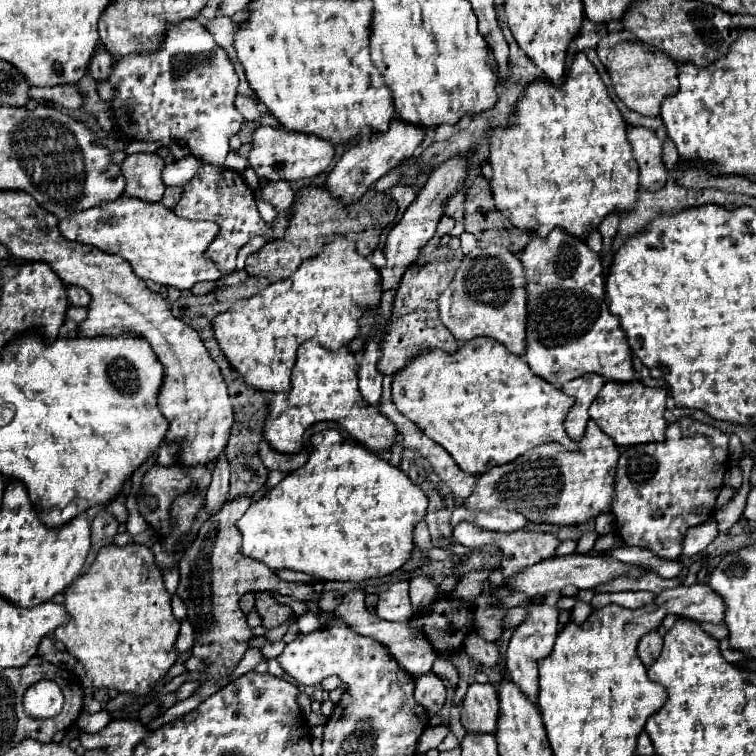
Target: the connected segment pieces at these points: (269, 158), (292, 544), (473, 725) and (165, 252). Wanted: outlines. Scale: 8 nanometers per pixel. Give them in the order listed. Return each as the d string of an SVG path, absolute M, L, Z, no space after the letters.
M260 125L252 137L252 151L250 151L250 167L256 175L264 181L296 181L296 179L312 179L328 169L334 157L334 143L322 141L318 135L310 133L296 133L274 129L270 125Z
M336 429L326 431L326 437L316 433L310 441L312 451L306 465L288 473L262 499L252 503L236 523L242 535L242 553L266 563L270 569L302 571L328 581L358 583L400 569L414 549L412 529L424 519L428 505L426 493L414 485L404 471L380 459L366 447L344 441Z
M472 683L462 699L462 725L466 731L494 733L498 719L498 695L492 683Z
M120 195L116 201L100 203L76 217L66 217L58 223L62 235L70 241L94 245L106 253L120 253L140 279L150 279L176 289L192 289L198 281L220 279L222 273L204 257L204 251L218 235L218 225L212 221L190 221L174 215L164 203L146 203L142 199Z

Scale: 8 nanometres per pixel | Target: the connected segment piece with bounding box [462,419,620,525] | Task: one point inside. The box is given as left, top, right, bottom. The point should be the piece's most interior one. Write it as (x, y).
(550, 484)

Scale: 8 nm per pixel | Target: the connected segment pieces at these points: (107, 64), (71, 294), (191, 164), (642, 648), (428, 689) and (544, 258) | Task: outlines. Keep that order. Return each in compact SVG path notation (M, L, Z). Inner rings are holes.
M100 47L100 49L92 55L90 65L88 65L92 77L94 77L94 79L100 79L100 81L108 79L108 73L110 73L112 61L114 61L114 57L112 57L104 47Z
M70 285L70 287L68 287L68 301L70 301L70 305L76 305L76 307L88 307L90 295L88 295L88 291L84 291L82 287Z
M186 155L170 165L164 167L164 173L162 173L162 181L164 185L176 185L176 187L184 187L198 171L198 167L202 167L202 159L194 157L194 155Z
M652 629L650 633L646 633L638 641L638 657L642 659L642 663L646 667L650 667L658 659L660 651L662 651L662 635L656 629Z
M424 673L418 675L414 681L416 681L414 699L428 711L428 715L436 715L446 701L446 687L442 679L434 673Z
M550 231L548 237L540 237L540 235L532 235L532 241L520 251L520 261L526 273L526 309L528 309L528 323L526 323L526 351L524 351L524 359L530 365L530 369L540 375L542 379L546 379L548 383L552 383L554 387L562 387L566 381L576 379L584 373L598 373L608 381L632 381L634 379L634 369L632 369L632 353L630 347L626 345L626 337L620 329L618 317L612 315L608 311L608 303L606 303L606 295L604 295L604 267L602 267L602 257L594 251L590 251L590 247L586 243L582 243L582 239L574 239L574 235L566 235L566 231Z

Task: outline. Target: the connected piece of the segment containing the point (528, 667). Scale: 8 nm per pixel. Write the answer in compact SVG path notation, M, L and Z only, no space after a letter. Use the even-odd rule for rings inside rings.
M530 603L526 605L526 619L514 629L512 639L508 643L508 651L506 651L506 669L512 677L514 683L518 683L518 687L532 699L536 701L538 695L538 661L542 657L548 657L552 647L554 647L554 639L558 633L558 607L554 605L546 605L546 603Z

